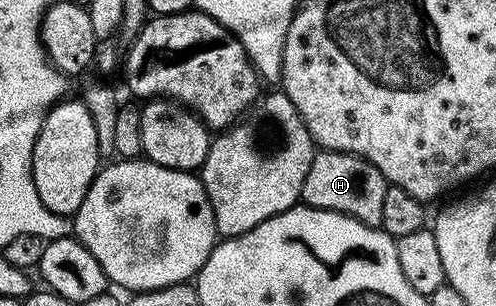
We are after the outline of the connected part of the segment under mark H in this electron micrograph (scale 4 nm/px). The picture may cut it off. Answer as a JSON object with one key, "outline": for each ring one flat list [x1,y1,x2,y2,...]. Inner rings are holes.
{"outline":[[318,149,311,160,311,168,307,168,307,176,303,180,300,201,317,210,330,210,351,216,368,226,380,227,383,220,383,200,386,199,387,190,391,183,385,179,383,172,375,168,366,158,357,154,344,154,338,150]]}

